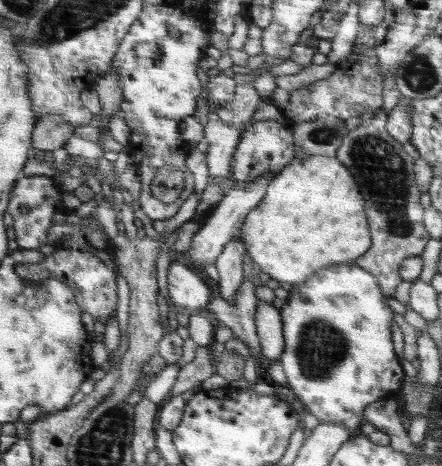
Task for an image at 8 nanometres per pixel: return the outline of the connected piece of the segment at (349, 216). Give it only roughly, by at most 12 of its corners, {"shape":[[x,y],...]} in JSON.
{"shape":[[304,156],[238,234],[270,278],[303,283],[371,247],[360,188]]}

